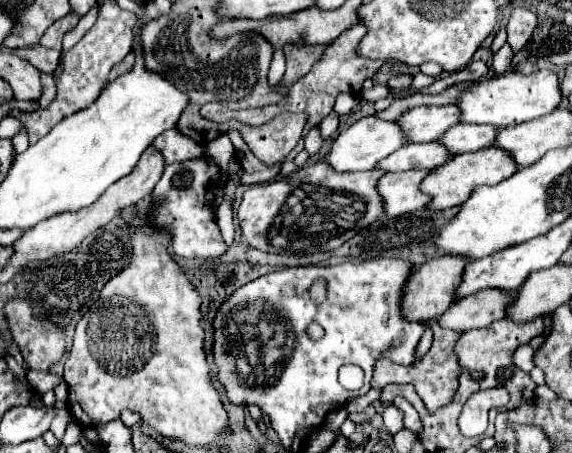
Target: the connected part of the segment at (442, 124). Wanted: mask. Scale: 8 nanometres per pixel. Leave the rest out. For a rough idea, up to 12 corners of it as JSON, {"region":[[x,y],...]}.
{"region":[[413,107],[395,123],[409,143],[437,141],[459,109]]}

